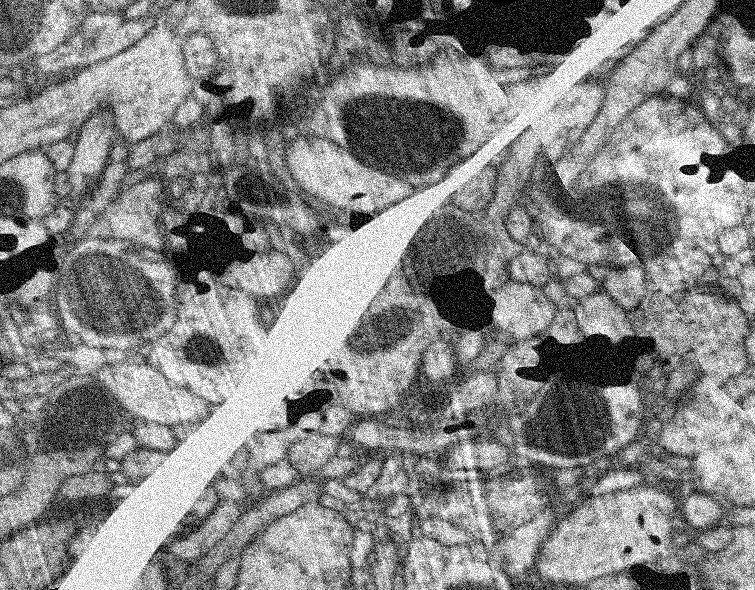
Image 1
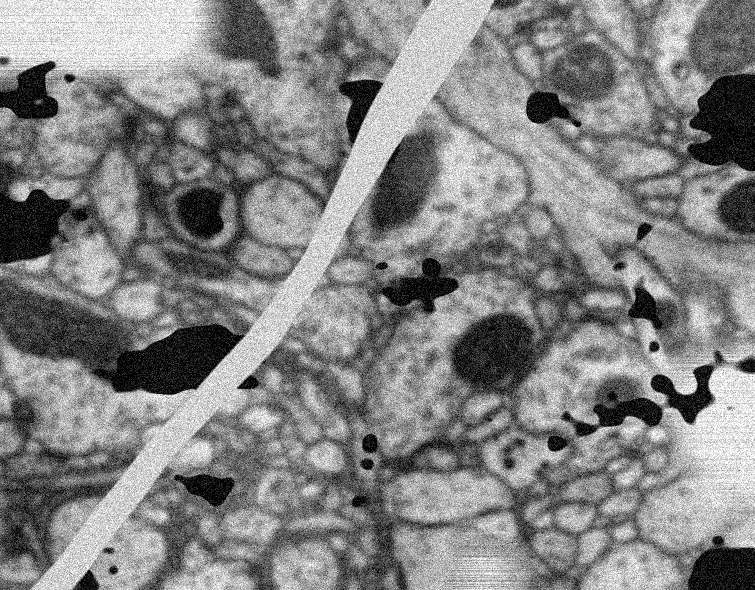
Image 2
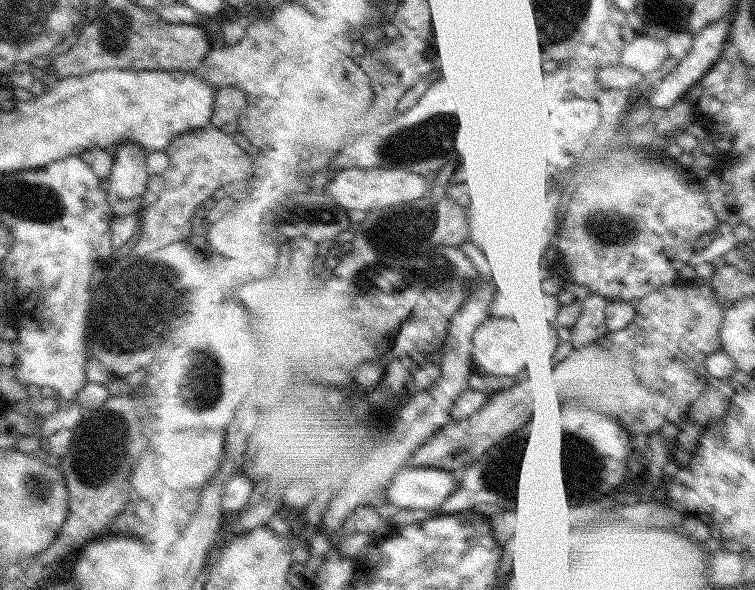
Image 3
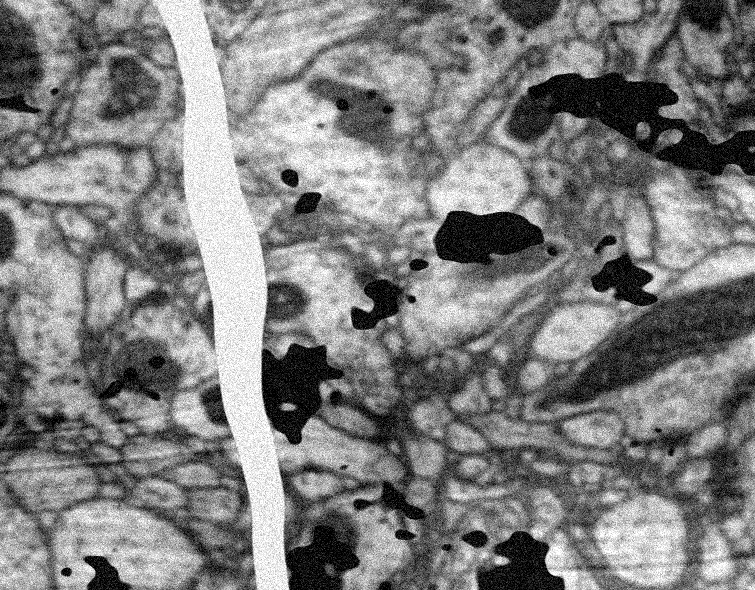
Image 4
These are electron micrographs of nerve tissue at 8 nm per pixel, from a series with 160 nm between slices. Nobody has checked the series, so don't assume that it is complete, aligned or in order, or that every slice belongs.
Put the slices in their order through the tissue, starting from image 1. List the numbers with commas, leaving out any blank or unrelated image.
1, 3, 4, 2

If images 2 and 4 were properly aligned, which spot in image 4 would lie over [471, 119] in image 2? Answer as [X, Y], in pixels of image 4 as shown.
[290, 88]

